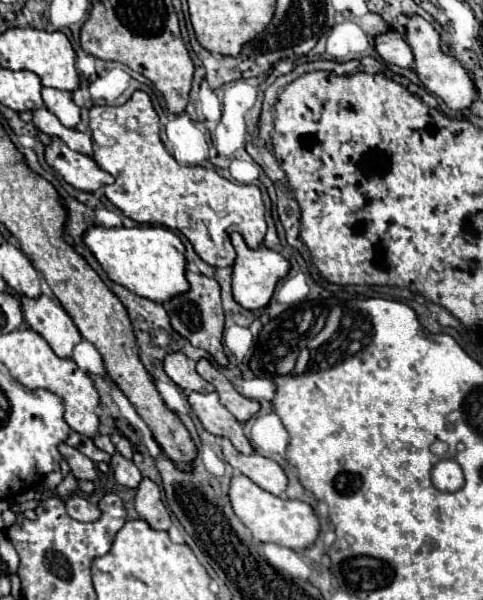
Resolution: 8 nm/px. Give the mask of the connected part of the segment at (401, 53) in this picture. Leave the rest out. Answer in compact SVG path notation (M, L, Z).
M390 31L376 37L376 51L380 57L392 65L398 67L412 67L414 65L414 53L410 45L406 43L406 37L398 31Z

